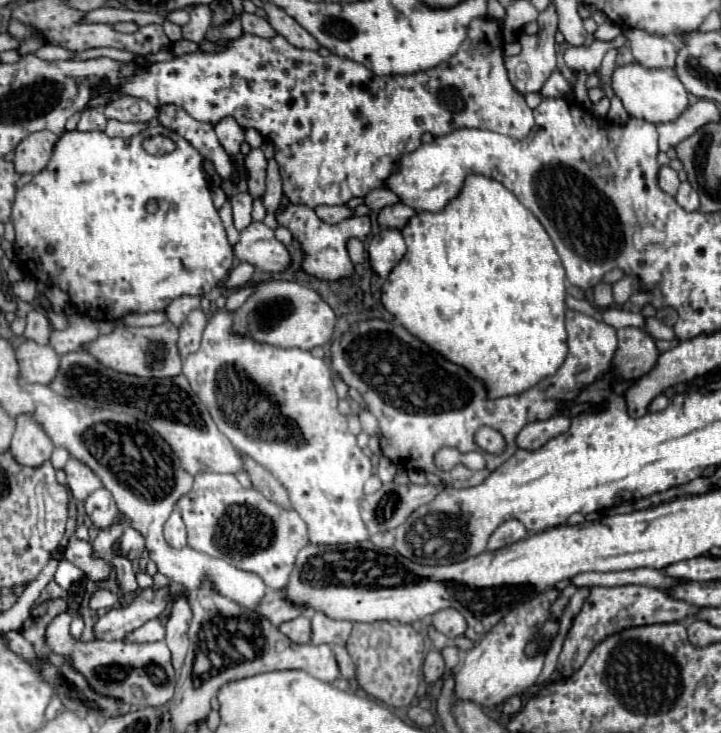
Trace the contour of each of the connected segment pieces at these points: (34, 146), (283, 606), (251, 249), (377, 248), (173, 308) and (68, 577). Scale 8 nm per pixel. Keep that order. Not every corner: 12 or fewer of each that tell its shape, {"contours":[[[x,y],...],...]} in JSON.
{"contours":[[[37,131],[15,149],[17,173],[47,167],[59,135]],[[267,589],[255,611],[281,625],[303,613],[279,591]],[[257,221],[241,231],[235,257],[267,273],[291,267],[287,247]],[[397,229],[371,237],[367,253],[373,271],[385,279],[405,255]],[[179,297],[165,309],[179,327],[201,297]],[[59,561],[55,583],[69,591],[73,581],[83,577],[69,561]]]}

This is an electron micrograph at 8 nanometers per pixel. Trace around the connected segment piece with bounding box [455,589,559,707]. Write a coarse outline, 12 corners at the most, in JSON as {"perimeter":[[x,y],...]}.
{"perimeter":[[559,591],[513,609],[467,651],[457,699],[495,707],[537,681],[527,657]]}

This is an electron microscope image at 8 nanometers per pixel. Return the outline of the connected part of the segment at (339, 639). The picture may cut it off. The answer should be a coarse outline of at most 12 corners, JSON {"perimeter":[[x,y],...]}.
{"perimeter":[[313,613],[313,645],[345,645],[353,623]]}

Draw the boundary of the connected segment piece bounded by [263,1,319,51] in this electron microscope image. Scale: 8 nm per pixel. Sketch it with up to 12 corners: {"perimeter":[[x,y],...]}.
{"perimeter":[[263,5],[271,27],[291,45],[317,51],[319,43],[281,7]]}

